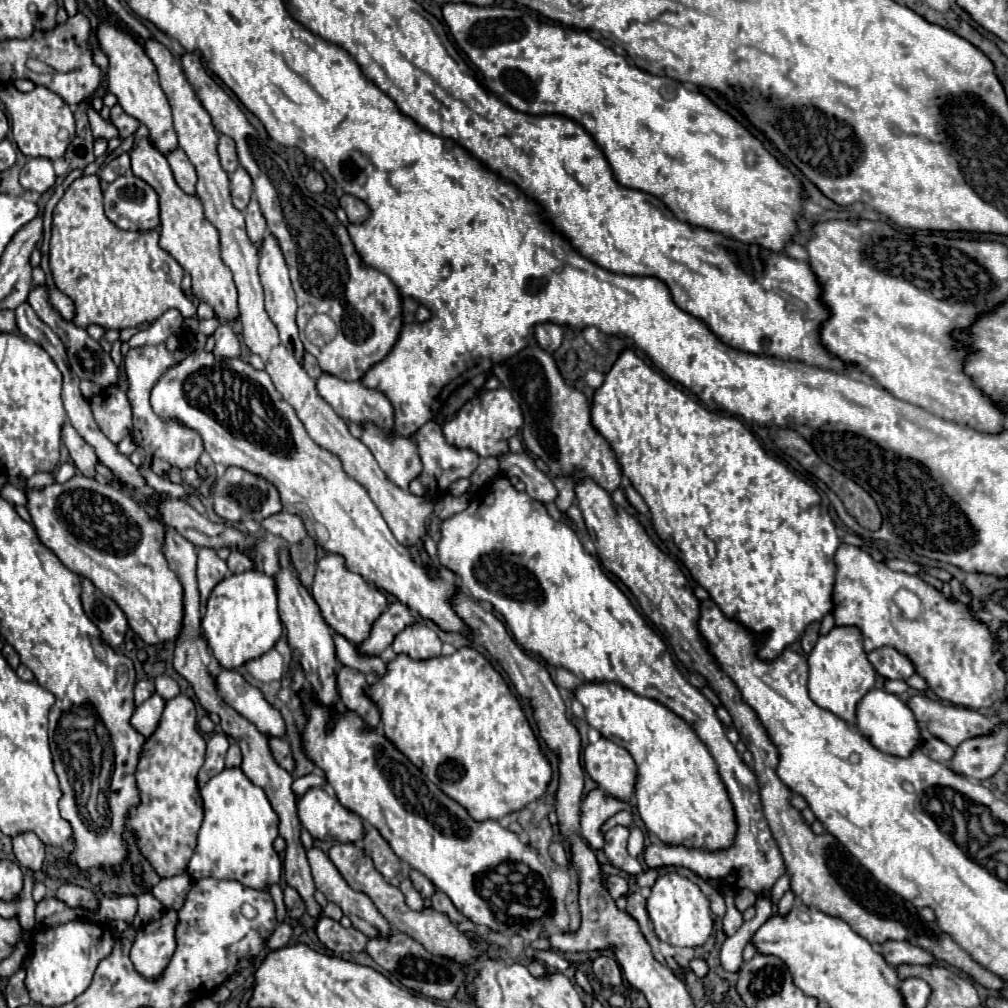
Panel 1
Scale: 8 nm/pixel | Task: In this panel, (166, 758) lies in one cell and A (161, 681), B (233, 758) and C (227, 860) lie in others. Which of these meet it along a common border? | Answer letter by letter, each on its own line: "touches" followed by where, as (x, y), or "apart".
A: touches (173, 697)
B: apart
C: touches (199, 828)

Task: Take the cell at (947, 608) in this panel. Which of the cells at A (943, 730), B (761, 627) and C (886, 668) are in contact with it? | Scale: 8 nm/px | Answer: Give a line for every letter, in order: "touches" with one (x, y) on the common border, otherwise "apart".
A: touches (964, 706)
B: touches (834, 576)
C: touches (898, 651)

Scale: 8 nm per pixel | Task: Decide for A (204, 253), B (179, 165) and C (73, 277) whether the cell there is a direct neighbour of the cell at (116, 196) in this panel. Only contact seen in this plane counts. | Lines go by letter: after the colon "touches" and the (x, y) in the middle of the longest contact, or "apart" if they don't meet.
A: touches (155, 192)
B: apart
C: touches (115, 224)

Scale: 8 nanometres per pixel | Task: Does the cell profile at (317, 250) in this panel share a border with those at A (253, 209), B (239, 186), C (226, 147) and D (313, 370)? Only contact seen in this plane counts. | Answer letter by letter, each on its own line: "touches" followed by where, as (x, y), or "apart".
A: touches (262, 213)
B: touches (250, 177)
C: touches (234, 145)
D: touches (317, 361)

